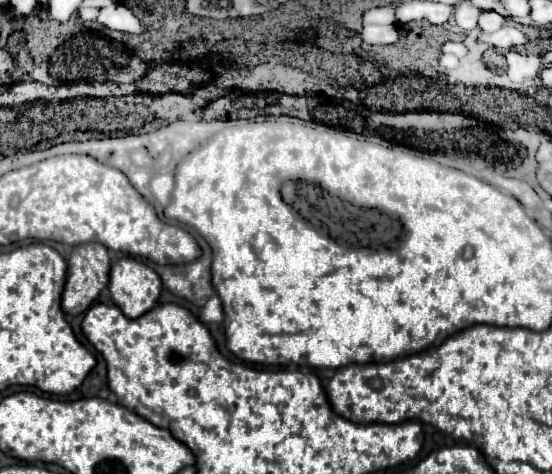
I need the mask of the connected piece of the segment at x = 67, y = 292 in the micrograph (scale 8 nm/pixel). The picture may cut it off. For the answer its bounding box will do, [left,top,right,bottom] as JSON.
[62,243,110,315]

